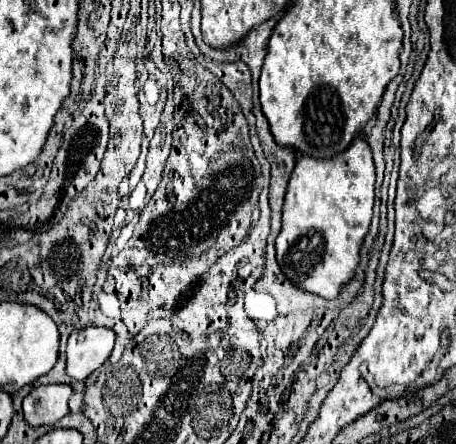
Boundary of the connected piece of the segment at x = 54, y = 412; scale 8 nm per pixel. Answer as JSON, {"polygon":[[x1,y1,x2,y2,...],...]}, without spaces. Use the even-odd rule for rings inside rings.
{"polygon":[[41,385,33,389,23,399,23,413,25,421,31,427,39,425,53,425,55,421,63,419,69,413,67,401,71,397,69,385]]}

